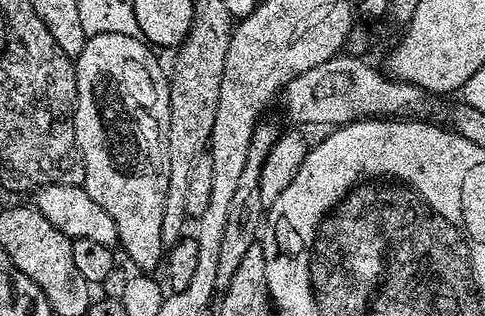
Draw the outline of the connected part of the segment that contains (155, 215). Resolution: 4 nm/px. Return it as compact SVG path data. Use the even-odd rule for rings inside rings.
M105 32L92 34L87 39L85 48L81 48L78 58L74 59L75 79L77 80L77 96L75 97L75 139L79 145L79 155L83 158L83 189L113 216L113 224L117 224L118 245L123 246L127 258L139 272L155 272L160 269L165 258L165 247L161 240L161 216L165 208L165 192L169 189L169 104L171 103L171 84L165 70L159 67L156 51L142 37L125 36L121 32Z

